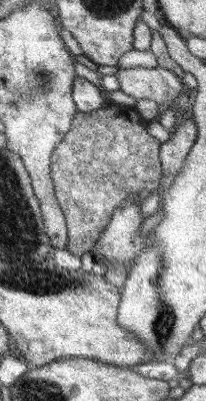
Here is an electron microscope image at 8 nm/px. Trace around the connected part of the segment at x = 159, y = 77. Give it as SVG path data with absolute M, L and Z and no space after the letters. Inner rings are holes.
M156 66L154 69L130 67L118 69L114 74L119 90L136 101L154 101L160 111L182 95L182 83L171 70Z

